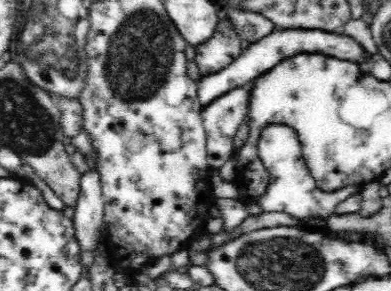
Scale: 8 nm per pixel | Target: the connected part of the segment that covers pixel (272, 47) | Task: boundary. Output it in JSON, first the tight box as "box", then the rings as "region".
{"box":[198,29,374,106],"region":[[[282,29],[274,30],[270,35],[259,39],[256,43],[250,44],[247,48],[242,50],[242,53],[216,73],[201,76],[198,81],[198,99],[204,106],[212,102],[214,99],[220,97],[223,93],[228,93],[231,89],[238,86],[247,87],[249,82],[252,82],[260,74],[272,69],[278,65],[279,61],[286,57],[293,56],[294,54],[301,54],[302,52],[320,52],[326,56],[337,57],[346,59],[353,62],[374,61],[372,54],[358,44],[357,40],[344,33],[340,32],[327,32],[320,29]]]}

